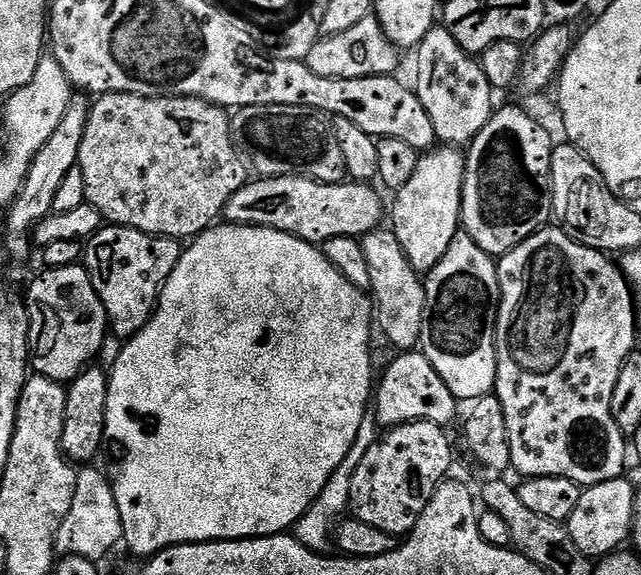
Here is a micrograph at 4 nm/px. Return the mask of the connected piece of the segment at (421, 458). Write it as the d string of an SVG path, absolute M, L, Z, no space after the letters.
M419 420L387 429L376 439L358 470L354 470L354 482L350 482L350 508L355 519L378 526L378 530L386 530L391 536L407 537L438 486L451 473L452 444L444 432L441 425Z

